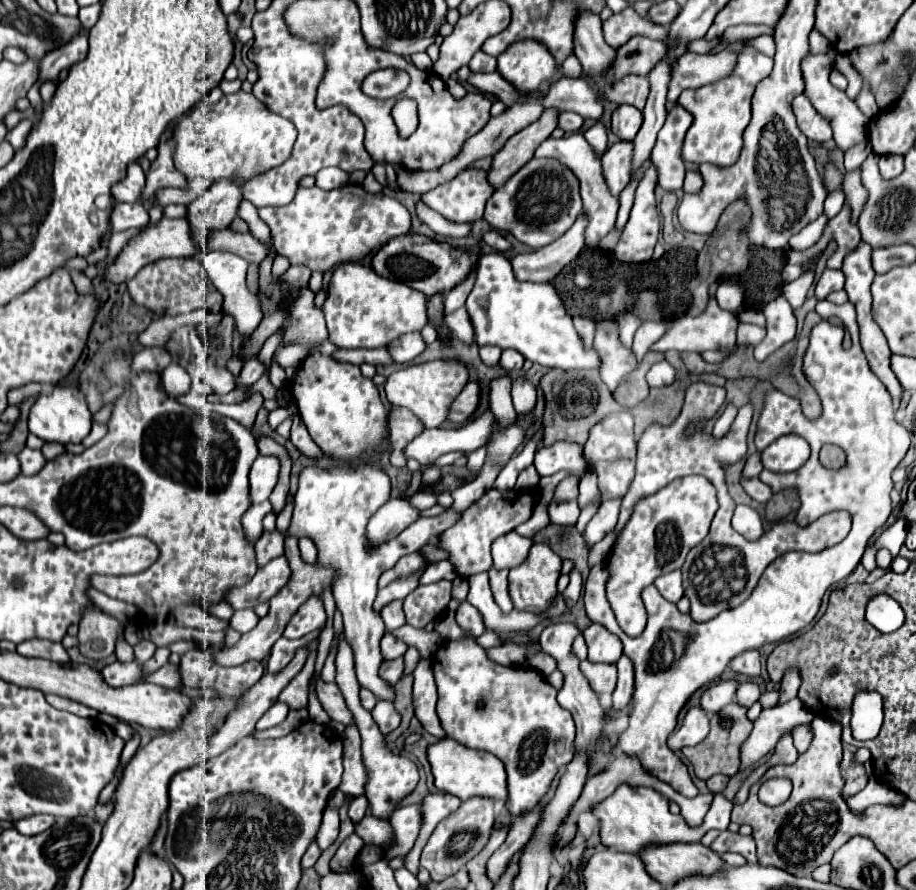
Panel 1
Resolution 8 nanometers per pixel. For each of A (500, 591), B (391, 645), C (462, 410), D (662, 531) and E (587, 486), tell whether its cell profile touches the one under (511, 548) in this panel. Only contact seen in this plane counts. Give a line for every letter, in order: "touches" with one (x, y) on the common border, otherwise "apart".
A: touches (500, 569)
B: apart
C: apart
D: apart
E: apart

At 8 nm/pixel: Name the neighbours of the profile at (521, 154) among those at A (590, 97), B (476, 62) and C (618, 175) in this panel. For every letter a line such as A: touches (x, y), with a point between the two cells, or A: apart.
A: touches (552, 108)
B: apart
C: apart

